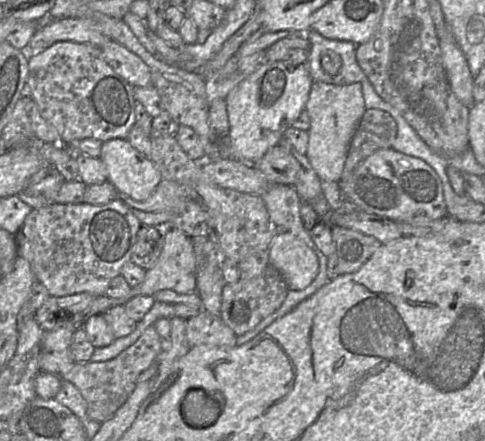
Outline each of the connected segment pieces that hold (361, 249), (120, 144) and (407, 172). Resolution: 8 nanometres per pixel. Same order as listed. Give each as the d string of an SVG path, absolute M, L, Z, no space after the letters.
M332 226L335 251L327 258L328 281L358 271L382 245L374 236L361 231Z
M127 139L102 142L100 160L108 172L108 181L119 193L133 200L148 199L162 180L151 159L135 149Z
M392 147L375 151L345 181L338 183L344 198L365 212L394 222L410 222L415 215L437 220L448 214L441 179L434 169L424 160L398 152Z

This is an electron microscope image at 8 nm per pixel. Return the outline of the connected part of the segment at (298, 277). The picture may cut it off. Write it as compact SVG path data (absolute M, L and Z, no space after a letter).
M278 229L268 252L269 263L281 272L289 289L306 288L319 272L315 252L289 231Z

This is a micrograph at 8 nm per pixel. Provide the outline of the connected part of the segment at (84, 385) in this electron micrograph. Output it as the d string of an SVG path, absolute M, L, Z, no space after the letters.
M149 326L134 344L115 358L101 362L75 362L72 368L60 377L72 383L87 403L87 415L99 423L111 418L135 389L139 378L150 367L162 351L160 337L154 327Z

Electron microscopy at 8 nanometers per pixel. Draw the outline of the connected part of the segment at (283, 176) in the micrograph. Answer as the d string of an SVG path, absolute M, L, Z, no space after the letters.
M277 144L271 147L254 166L272 183L294 185L298 172L298 162L290 149Z

